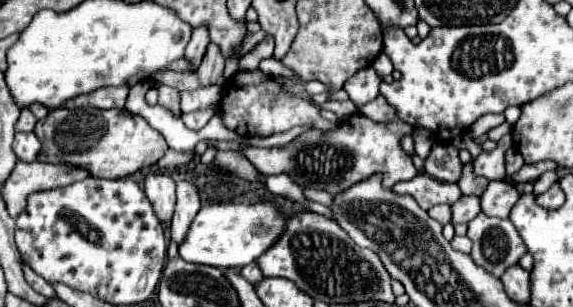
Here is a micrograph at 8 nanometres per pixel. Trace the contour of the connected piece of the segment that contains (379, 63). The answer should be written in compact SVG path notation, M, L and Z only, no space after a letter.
M384 51L378 55L378 59L374 59L372 67L378 71L380 77L386 77L386 75L390 75L390 73L394 71L394 67L392 67L392 63L390 63L390 57L388 57Z

